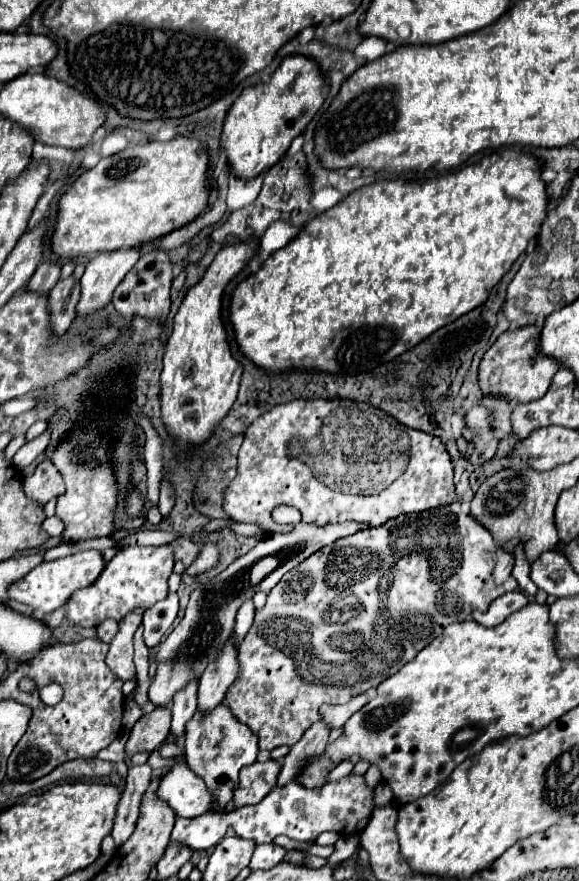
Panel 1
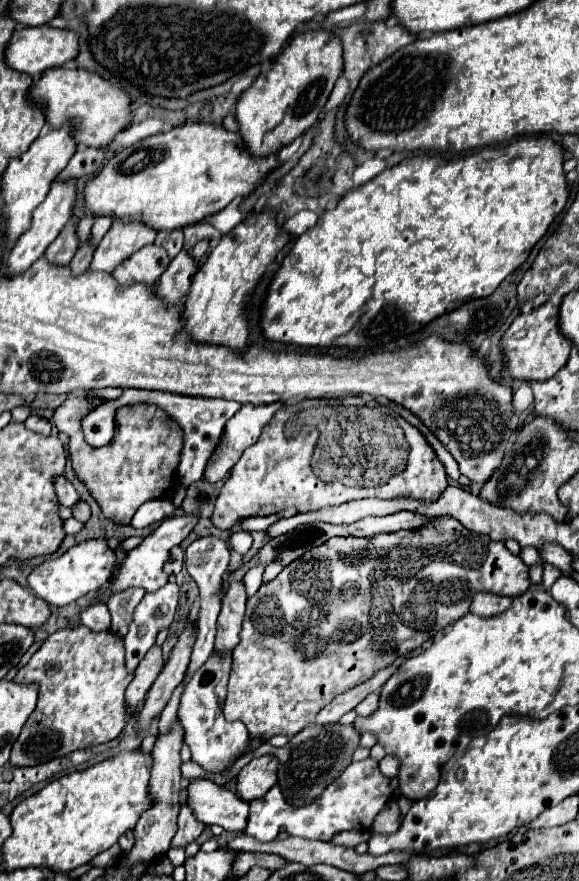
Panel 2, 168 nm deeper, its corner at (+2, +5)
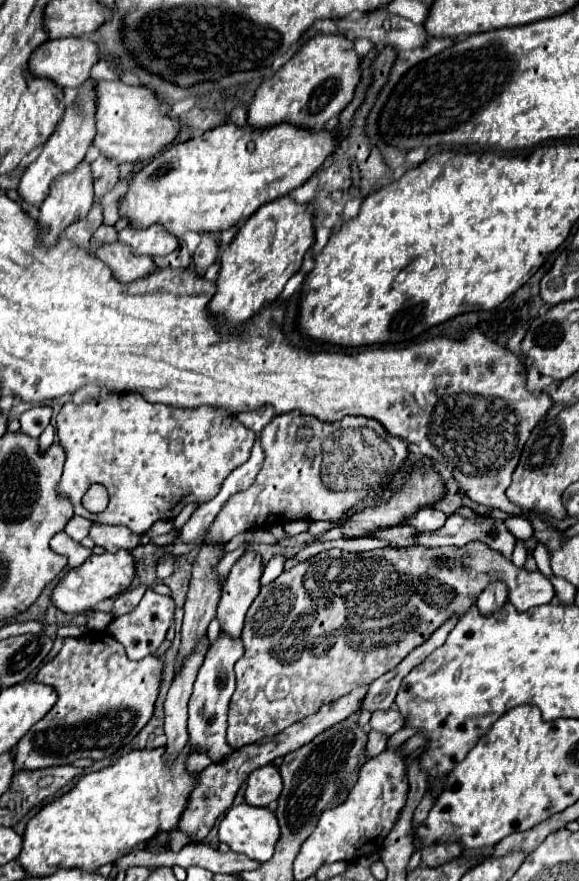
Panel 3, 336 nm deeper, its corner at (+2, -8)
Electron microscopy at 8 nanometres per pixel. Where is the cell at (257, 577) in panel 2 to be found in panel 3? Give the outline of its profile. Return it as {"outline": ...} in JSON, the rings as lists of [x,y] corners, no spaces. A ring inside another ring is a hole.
{"outline":[[[275,555],[275,557],[267,563],[267,567],[263,569],[263,575],[261,575],[261,587],[269,585],[279,573],[283,573],[283,563],[285,563],[285,557],[281,557],[281,555]]]}

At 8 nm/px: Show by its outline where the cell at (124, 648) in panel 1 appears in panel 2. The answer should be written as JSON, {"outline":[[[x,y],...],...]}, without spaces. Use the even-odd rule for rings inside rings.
{"outline":[[[129,588],[129,592],[117,592],[107,598],[105,604],[113,616],[111,632],[115,636],[119,636],[119,638],[125,636],[125,632],[129,630],[129,624],[131,624],[131,614],[143,596],[145,596],[143,588]]]}

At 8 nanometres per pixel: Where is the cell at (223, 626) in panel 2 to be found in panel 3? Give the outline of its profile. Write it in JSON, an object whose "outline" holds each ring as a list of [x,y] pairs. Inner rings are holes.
{"outline":[[[247,551],[233,565],[225,581],[225,589],[217,607],[217,619],[221,623],[221,631],[233,639],[241,637],[247,609],[259,593],[261,571],[261,557],[253,551]]]}

